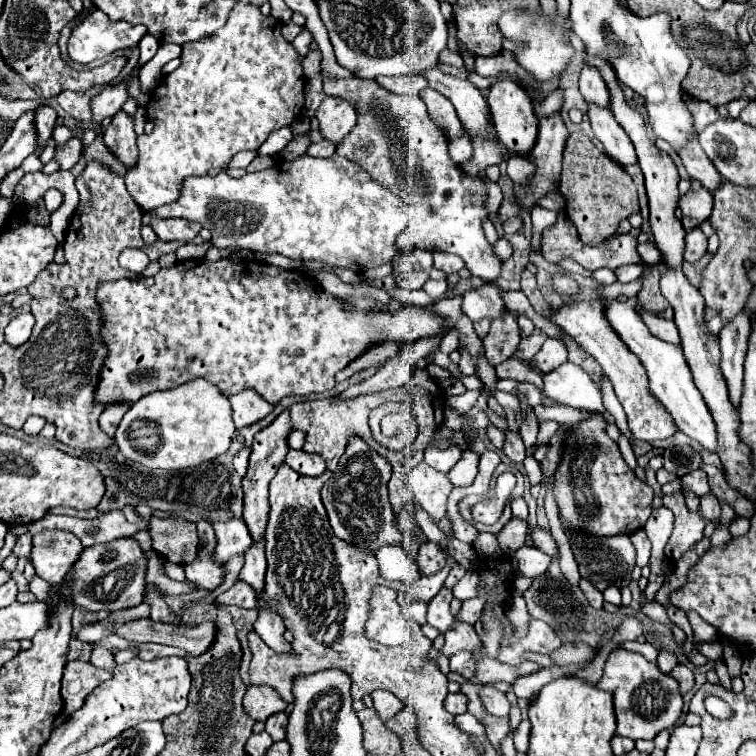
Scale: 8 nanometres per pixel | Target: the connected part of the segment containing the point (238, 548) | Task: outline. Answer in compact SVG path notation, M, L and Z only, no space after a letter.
M227 521L227 523L213 523L217 547L213 551L213 561L225 565L233 555L245 555L247 549L253 545L249 529L245 521Z

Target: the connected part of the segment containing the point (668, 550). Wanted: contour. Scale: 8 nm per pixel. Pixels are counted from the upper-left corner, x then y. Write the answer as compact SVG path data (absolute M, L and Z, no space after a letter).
M681 491L665 495L663 505L669 507L675 515L675 529L673 529L673 535L665 547L665 557L671 563L677 563L691 547L695 547L703 539L705 521L699 513L691 513L685 507L685 499L683 499Z

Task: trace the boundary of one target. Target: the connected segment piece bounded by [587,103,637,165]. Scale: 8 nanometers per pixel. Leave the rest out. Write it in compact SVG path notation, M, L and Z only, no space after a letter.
M587 103L589 107L589 121L593 127L595 137L605 145L609 157L613 157L621 165L629 165L637 161L633 143L623 127L615 121L609 107L601 107L597 103Z

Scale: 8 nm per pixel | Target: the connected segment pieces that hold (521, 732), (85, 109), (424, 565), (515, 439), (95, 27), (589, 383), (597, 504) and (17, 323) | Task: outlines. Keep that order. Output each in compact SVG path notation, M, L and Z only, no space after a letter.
M521 721L519 723L519 727L517 727L515 735L513 735L517 753L527 753L527 749L529 749L529 729L531 729L529 721Z
M61 91L57 95L57 103L74 119L88 122L92 117L91 95L95 95L95 91L89 91L85 95L79 95L73 91Z
M433 541L423 543L419 549L419 555L417 555L417 569L423 575L431 575L431 573L437 573L443 565L445 565L445 553L443 553L441 545L433 543Z
M507 431L507 441L505 441L505 445L503 445L503 453L505 453L513 463L523 463L523 451L525 451L525 447L523 447L521 437L519 437L517 433L513 433L513 431Z
M93 9L71 33L69 43L67 43L67 51L69 51L69 59L79 63L79 65L89 65L97 59L107 59L113 53L121 51L121 49L129 49L129 47L137 47L141 37L147 33L147 29L143 29L143 25L131 25L127 21L111 21L103 11Z
M567 361L555 371L547 373L543 377L543 391L547 397L569 405L569 407L581 407L591 411L603 411L601 403L601 391L595 385L595 381L589 377L589 373Z
M601 413L573 427L567 437L563 461L557 469L553 493L563 529L569 535L579 531L593 537L631 535L643 529L651 515L653 489L647 483L641 483L627 467L617 443L605 433L605 419Z
M31 313L15 315L5 329L5 341L9 345L23 345L31 337L33 325L35 325L35 317Z

